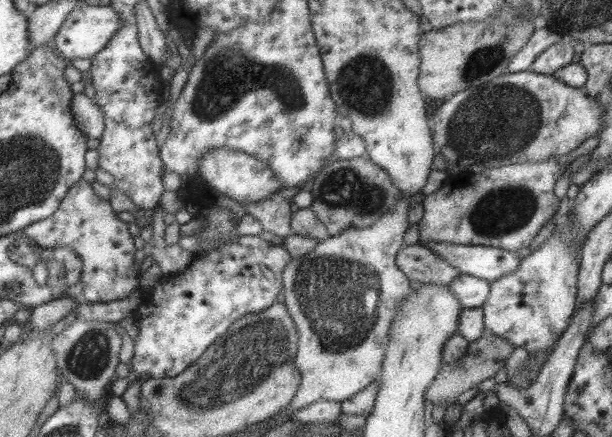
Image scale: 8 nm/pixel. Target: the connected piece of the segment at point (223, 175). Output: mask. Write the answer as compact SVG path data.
M225 147L207 149L200 154L196 171L207 186L225 194L235 203L257 202L271 195L277 188L281 187L277 177L265 166L264 162L257 160L239 149L227 149Z

